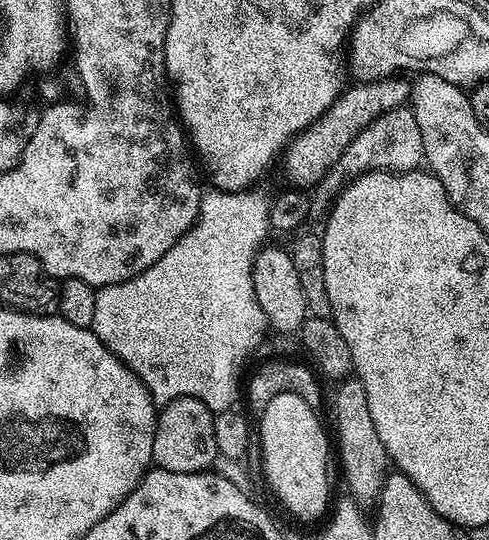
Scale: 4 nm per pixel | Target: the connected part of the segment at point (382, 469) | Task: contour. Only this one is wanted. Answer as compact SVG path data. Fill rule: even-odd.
M346 380L338 390L338 399L334 402L334 414L338 417L338 442L336 438L336 454L342 457L342 474L346 477L346 486L355 494L359 503L373 503L382 492L388 473L388 459L384 444L380 444L380 436L376 436L376 424L372 424L372 412L368 412L368 396L364 396L364 388L357 380Z

